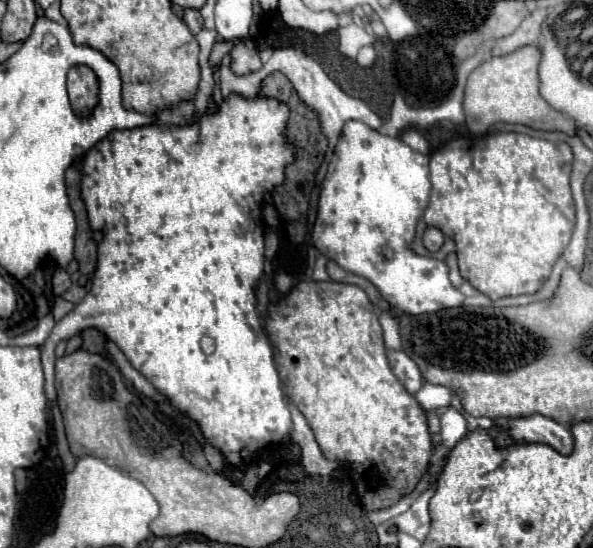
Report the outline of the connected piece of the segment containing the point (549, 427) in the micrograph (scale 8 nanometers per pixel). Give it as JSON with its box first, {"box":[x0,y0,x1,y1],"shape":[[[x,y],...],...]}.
{"box":[496,415,574,455],"shape":[[[530,415],[518,419],[496,419],[500,429],[510,431],[516,441],[524,443],[544,443],[556,449],[560,455],[570,455],[574,449],[574,439],[568,427],[544,415]]]}

